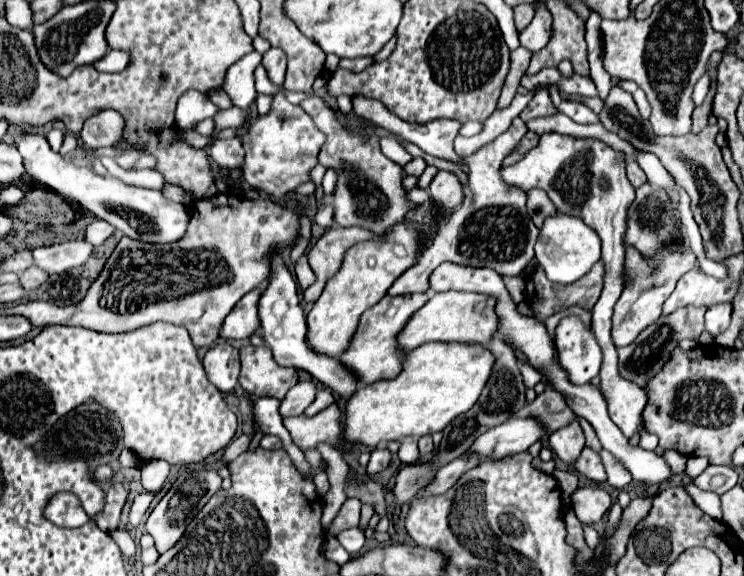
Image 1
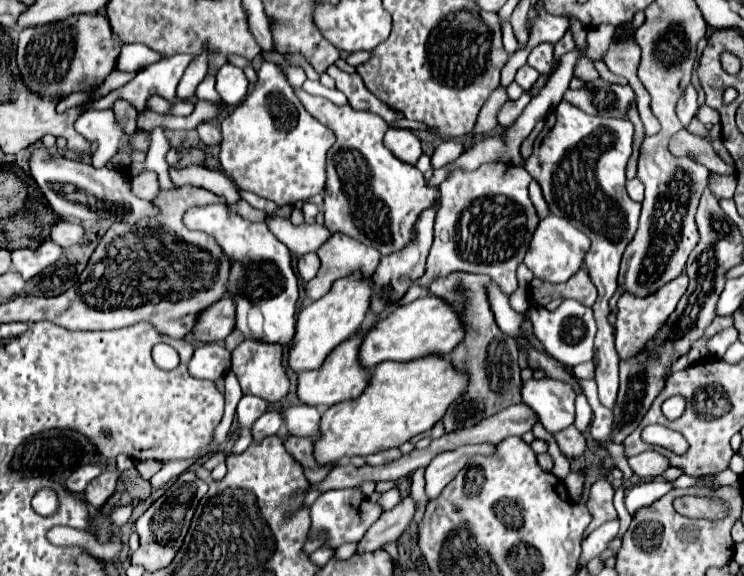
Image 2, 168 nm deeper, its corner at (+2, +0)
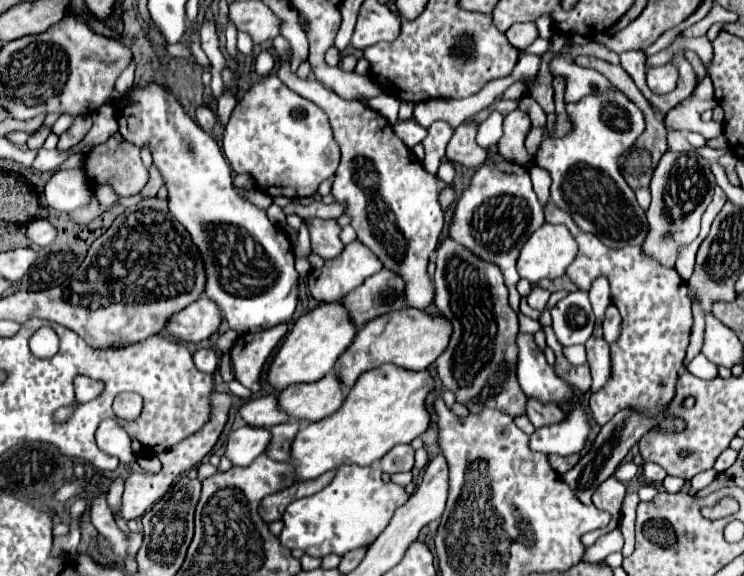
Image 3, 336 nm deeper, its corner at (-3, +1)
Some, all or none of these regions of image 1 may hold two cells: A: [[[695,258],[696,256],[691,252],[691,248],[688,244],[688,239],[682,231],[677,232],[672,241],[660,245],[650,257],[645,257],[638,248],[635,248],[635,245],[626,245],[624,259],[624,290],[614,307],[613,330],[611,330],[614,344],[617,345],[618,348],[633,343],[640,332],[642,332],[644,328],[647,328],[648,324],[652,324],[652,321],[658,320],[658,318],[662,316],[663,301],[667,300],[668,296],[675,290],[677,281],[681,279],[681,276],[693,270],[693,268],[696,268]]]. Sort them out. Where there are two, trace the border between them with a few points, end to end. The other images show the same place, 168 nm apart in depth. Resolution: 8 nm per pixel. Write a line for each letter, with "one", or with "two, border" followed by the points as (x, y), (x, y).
A: one

